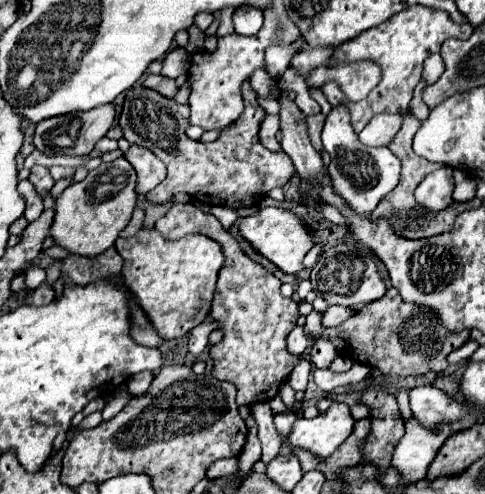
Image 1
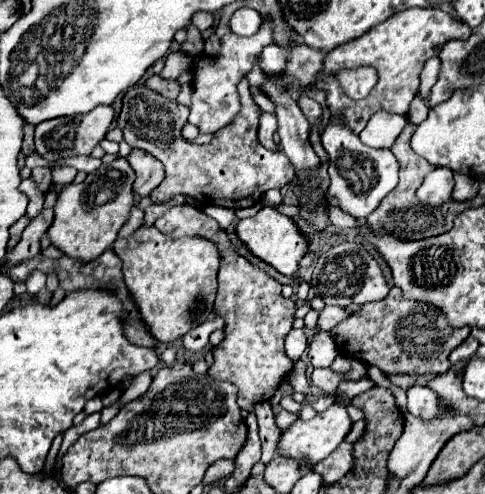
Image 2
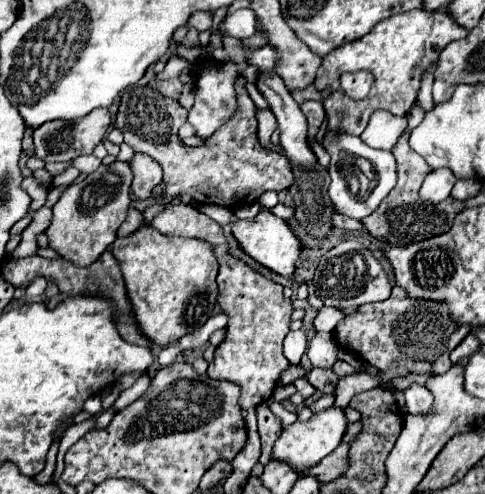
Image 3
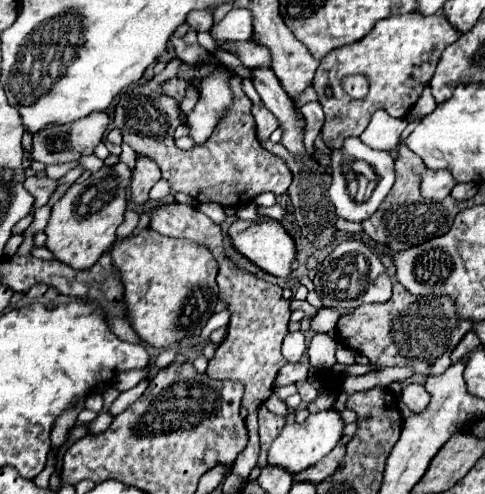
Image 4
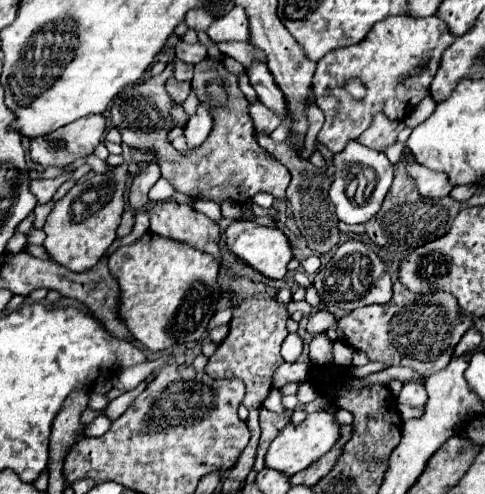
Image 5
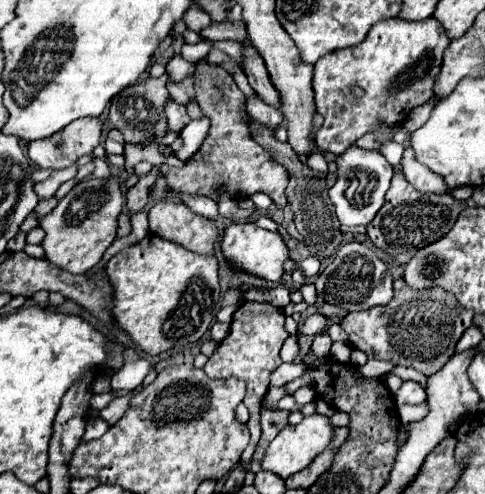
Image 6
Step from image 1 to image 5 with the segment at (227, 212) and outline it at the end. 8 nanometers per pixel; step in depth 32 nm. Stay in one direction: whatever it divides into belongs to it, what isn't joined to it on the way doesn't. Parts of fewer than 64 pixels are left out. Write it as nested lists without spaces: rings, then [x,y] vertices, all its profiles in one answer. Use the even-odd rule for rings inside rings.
[[[196,200],[196,202],[192,204],[192,208],[198,210],[198,206],[200,206],[200,212],[204,212],[204,214],[210,216],[210,218],[214,218],[214,222],[218,222],[218,220],[222,218],[220,206],[218,206],[216,202],[200,202],[200,200]]]

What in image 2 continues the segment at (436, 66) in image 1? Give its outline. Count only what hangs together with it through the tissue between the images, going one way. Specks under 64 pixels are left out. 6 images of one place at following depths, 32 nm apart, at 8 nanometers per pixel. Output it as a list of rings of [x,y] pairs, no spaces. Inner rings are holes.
[[[434,56],[428,64],[424,64],[424,70],[422,70],[422,82],[420,82],[420,94],[422,94],[422,98],[426,98],[428,90],[438,80],[438,72],[440,72],[440,58]]]

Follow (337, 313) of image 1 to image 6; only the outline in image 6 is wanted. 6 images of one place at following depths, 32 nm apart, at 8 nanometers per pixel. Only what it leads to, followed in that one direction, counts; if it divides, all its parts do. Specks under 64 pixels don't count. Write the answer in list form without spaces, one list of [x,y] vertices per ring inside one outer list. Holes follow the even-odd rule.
[[[310,314],[306,320],[304,320],[304,326],[300,328],[304,334],[308,336],[316,336],[320,334],[324,328],[328,326],[328,318],[324,314]]]

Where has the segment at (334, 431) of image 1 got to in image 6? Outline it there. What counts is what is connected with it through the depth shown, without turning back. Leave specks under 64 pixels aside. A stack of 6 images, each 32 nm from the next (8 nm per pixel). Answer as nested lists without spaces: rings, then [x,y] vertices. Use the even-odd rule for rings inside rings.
[[[312,414],[312,416],[306,416],[300,424],[292,426],[284,426],[282,432],[270,442],[266,454],[264,454],[264,460],[262,460],[262,468],[268,470],[268,472],[276,472],[278,476],[282,478],[288,478],[300,470],[304,470],[320,452],[324,452],[324,448],[328,448],[332,444],[332,436],[334,436],[334,426],[330,422],[330,416],[324,416],[324,414]]]

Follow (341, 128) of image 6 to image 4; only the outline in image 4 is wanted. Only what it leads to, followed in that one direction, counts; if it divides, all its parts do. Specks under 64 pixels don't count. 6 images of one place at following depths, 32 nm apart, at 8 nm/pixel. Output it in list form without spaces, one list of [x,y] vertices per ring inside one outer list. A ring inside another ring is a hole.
[[[408,12],[380,20],[364,40],[342,46],[324,56],[314,76],[314,88],[326,114],[326,124],[322,128],[324,142],[336,148],[344,138],[360,136],[368,126],[370,116],[380,108],[396,118],[408,116],[424,82],[432,78],[442,50],[460,36],[462,32],[456,30],[442,14],[420,16],[420,12]],[[346,74],[366,74],[370,78],[370,92],[364,100],[346,98],[346,92],[340,88],[340,80]]]

